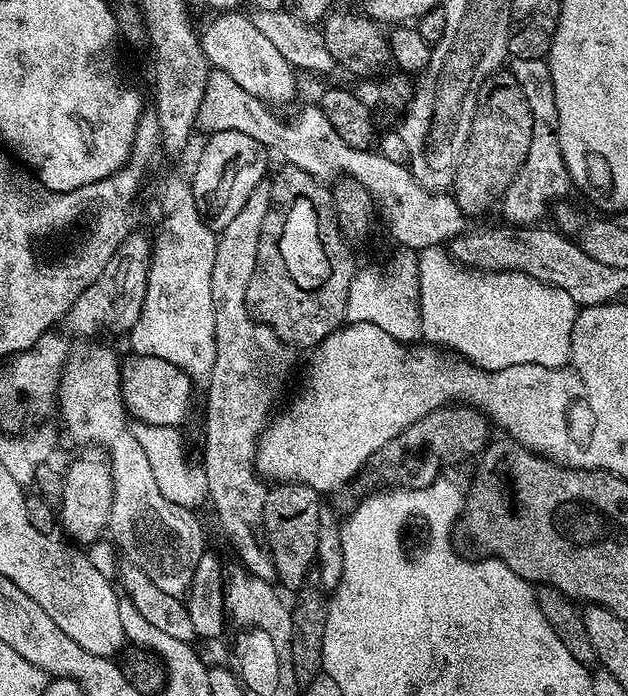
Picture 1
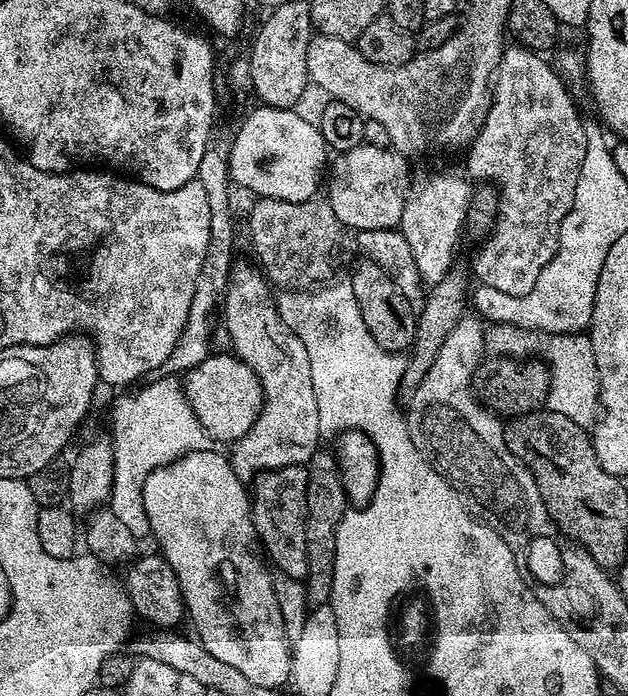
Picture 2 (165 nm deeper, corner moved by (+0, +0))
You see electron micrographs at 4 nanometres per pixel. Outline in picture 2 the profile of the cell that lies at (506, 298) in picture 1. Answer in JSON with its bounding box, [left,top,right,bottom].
[486,324,600,429]

